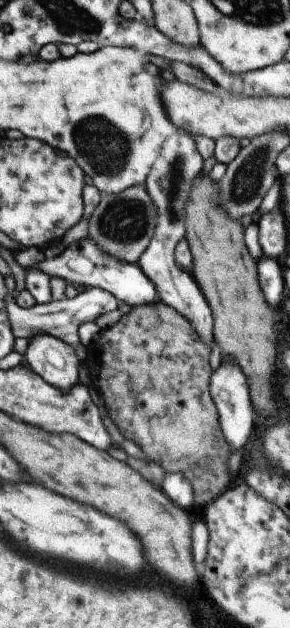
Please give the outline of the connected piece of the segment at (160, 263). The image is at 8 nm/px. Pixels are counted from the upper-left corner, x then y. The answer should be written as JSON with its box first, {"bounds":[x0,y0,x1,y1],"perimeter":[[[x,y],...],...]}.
{"bounds":[139,131,214,346],"perimeter":[[[176,131],[164,144],[162,154],[155,162],[153,171],[148,177],[146,188],[158,208],[158,224],[154,231],[150,246],[139,264],[141,269],[155,284],[164,304],[170,305],[174,310],[181,313],[202,338],[206,346],[213,346],[214,315],[209,302],[202,292],[200,285],[195,281],[191,270],[185,270],[176,262],[174,250],[179,242],[186,239],[186,215],[187,204],[191,199],[192,187],[195,179],[203,170],[204,157],[197,149],[195,137],[187,133]]]}

